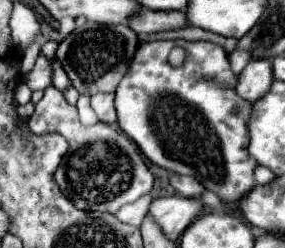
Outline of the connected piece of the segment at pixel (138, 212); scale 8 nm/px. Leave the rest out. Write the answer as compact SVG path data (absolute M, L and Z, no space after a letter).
M145 194L145 196L141 196L139 200L121 206L115 216L117 216L121 222L133 224L133 226L141 226L143 216L147 214L147 210L149 210L149 206L151 206L151 200L153 200L153 198L151 198L149 194Z

